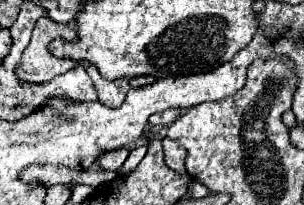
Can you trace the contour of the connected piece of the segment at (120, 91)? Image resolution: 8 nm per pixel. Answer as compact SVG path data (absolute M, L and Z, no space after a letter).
M87 64L85 70L87 70L97 94L99 94L101 104L105 104L109 108L117 108L117 106L123 104L123 100L125 100L125 96L129 92L129 80L127 78L119 78L119 80L109 82L97 72L97 68L93 64Z

